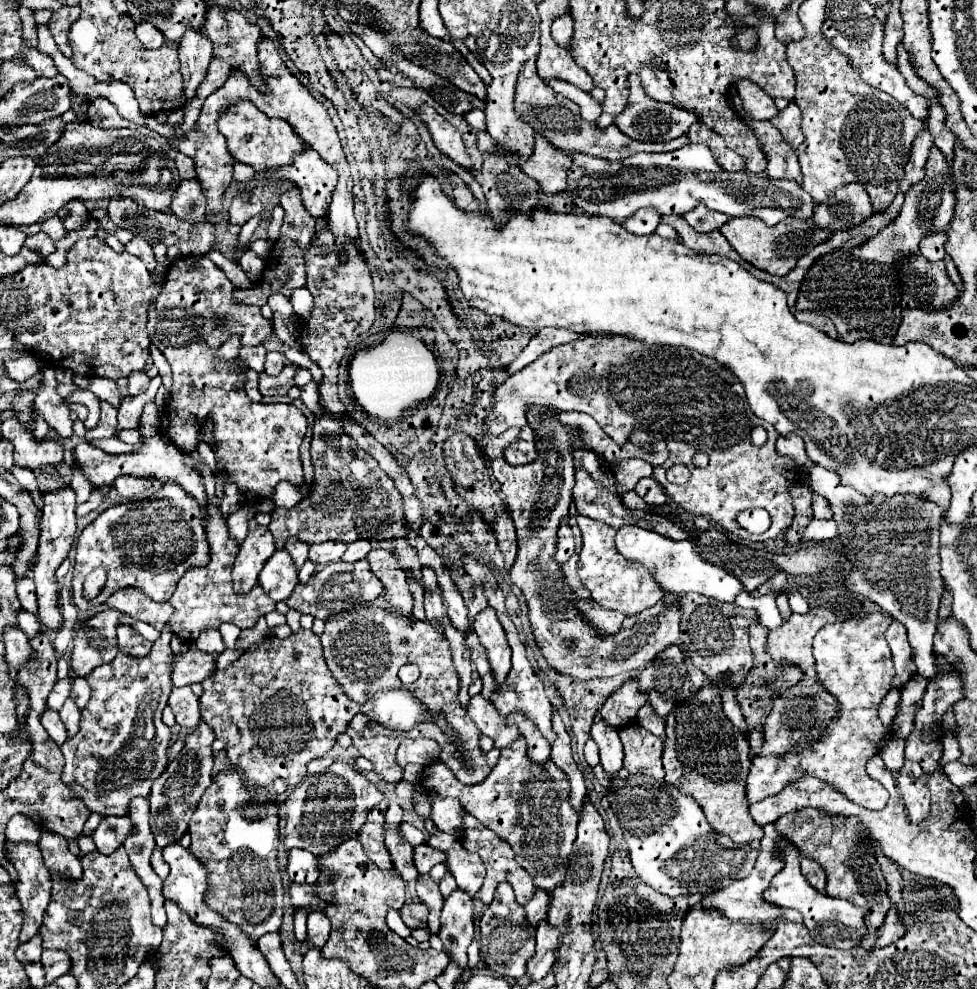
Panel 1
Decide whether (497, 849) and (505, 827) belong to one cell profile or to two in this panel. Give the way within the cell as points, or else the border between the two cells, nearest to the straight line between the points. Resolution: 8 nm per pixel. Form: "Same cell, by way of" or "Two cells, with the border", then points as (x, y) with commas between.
Two cells, with the border (479, 821), (488, 829), (494, 831), (496, 835), (499, 835), (500, 839), (510, 844), (510, 847), (514, 850), (516, 861), (520, 865)

